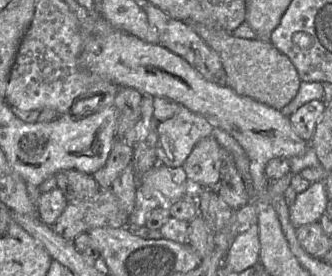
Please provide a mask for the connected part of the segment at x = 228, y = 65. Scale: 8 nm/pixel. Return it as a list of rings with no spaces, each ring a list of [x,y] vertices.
[[[191,23],[189,26],[213,49],[226,72],[226,85],[238,95],[251,97],[277,110],[284,108],[297,94],[301,83],[298,71],[290,59],[269,40],[243,39],[220,28]]]

